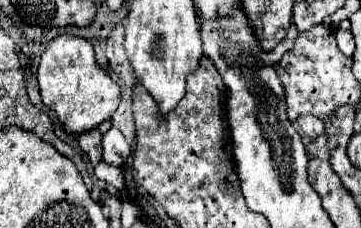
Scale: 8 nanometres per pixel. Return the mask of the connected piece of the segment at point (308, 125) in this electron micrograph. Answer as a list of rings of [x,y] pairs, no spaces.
[[[301,116],[297,122],[299,122],[301,130],[305,134],[309,134],[311,138],[317,138],[319,134],[323,134],[323,122],[317,116]]]

